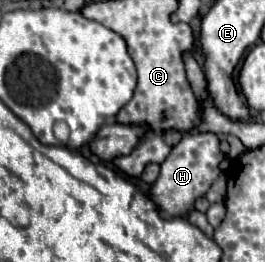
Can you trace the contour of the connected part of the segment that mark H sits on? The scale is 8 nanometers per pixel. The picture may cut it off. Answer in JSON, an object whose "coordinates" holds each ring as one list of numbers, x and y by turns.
{"coordinates":[[189,133,177,145,171,147,165,163,161,163,161,173,157,181,147,191,149,199,157,203,157,211,161,211,163,219,185,217,191,209,195,199,203,197,211,183,219,177,219,165,227,159,225,153,219,149,219,137,215,133]]}

